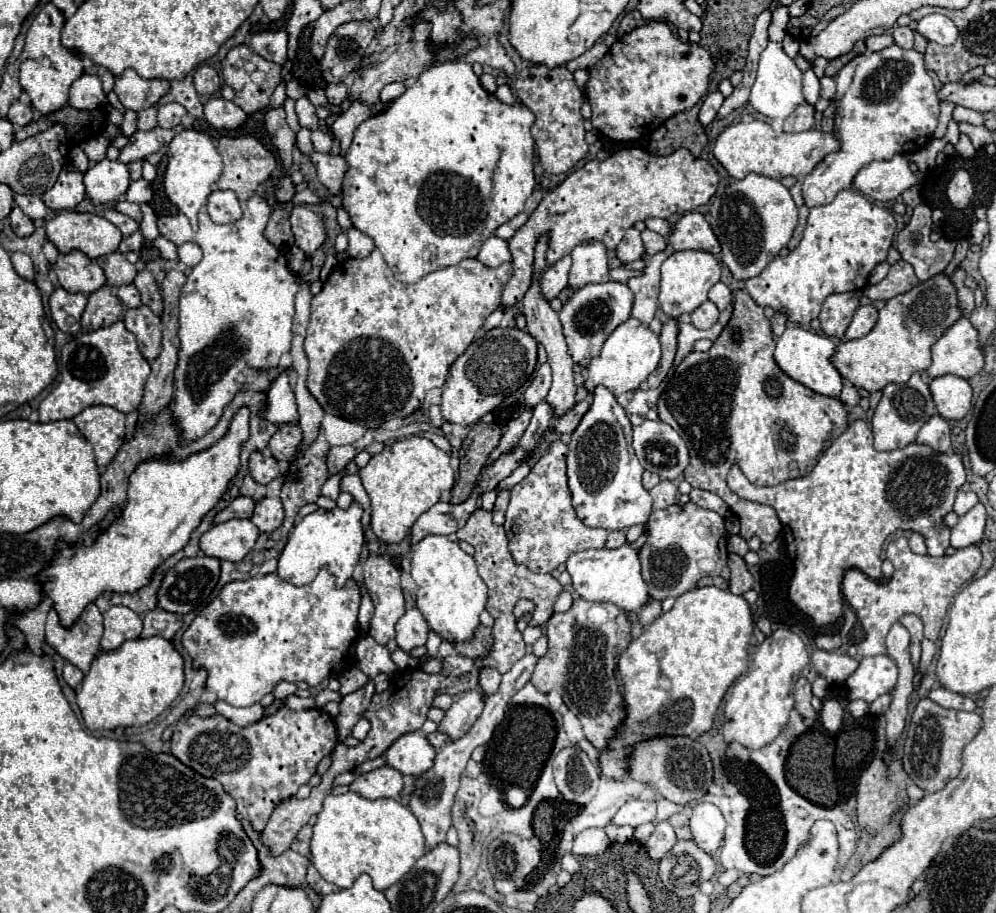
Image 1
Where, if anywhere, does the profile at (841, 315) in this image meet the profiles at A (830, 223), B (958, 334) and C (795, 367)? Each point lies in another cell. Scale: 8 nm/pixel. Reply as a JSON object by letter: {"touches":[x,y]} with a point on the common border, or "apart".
{"A":{"touches":[836,293]},"B":"apart","C":{"touches":[827,335]}}

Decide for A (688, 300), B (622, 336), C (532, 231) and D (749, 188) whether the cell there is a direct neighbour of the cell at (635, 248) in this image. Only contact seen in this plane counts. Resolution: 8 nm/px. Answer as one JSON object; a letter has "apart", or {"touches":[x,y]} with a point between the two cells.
{"A":"apart","B":"apart","C":{"touches":[623,237]},"D":"apart"}

